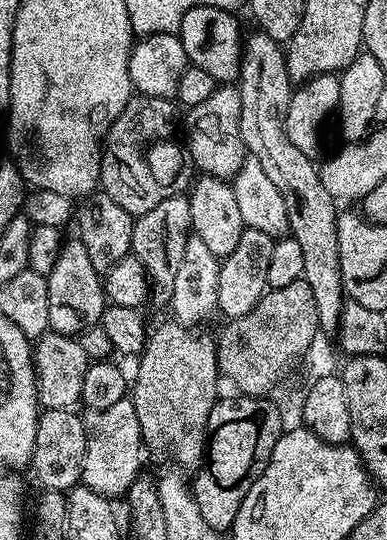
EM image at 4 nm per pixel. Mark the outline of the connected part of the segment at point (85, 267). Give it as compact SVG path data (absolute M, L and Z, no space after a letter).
M71 237L63 242L60 257L56 261L52 273L46 276L46 280L48 281L48 321L53 334L77 337L89 327L97 327L101 324L102 314L105 313L108 306L104 279L99 271L92 269L92 260L88 258L88 249L84 249L81 239Z

